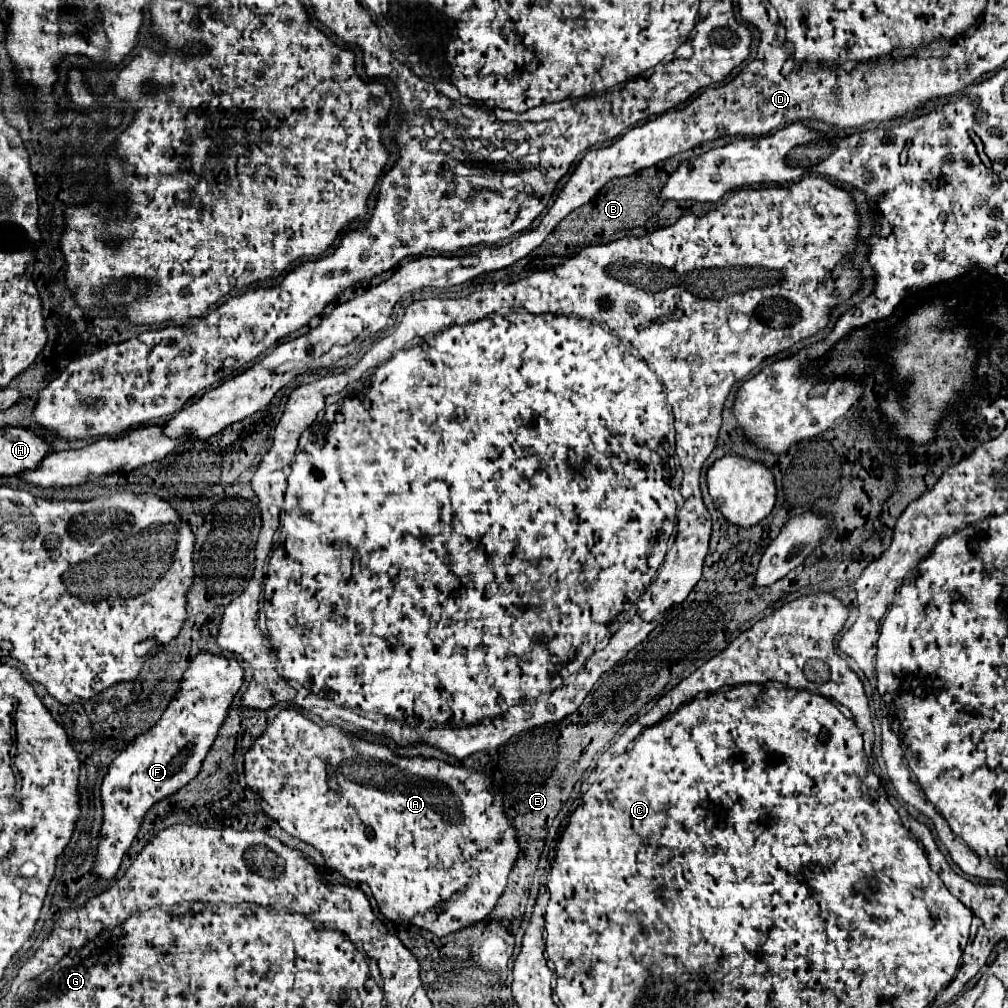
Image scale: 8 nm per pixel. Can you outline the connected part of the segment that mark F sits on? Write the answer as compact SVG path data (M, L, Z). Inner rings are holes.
M200 651L182 675L176 695L170 699L160 721L138 735L112 761L102 783L104 823L100 829L100 845L96 853L94 873L112 879L120 867L124 853L130 849L144 815L162 799L174 795L188 785L202 767L222 723L228 717L234 695L244 681L244 669L236 659L226 659L210 651Z

